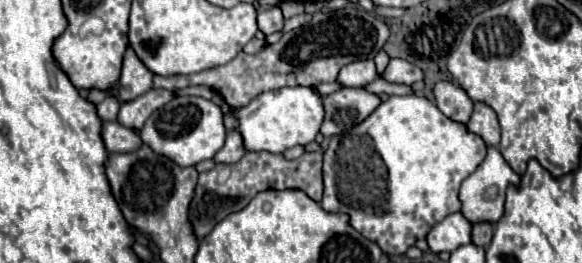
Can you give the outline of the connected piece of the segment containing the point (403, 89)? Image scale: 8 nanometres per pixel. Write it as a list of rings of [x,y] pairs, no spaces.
[[[376,78],[372,80],[370,84],[364,86],[368,92],[374,92],[374,94],[398,94],[398,96],[406,96],[406,94],[412,94],[410,86],[404,86],[404,84],[390,84],[382,78]]]

